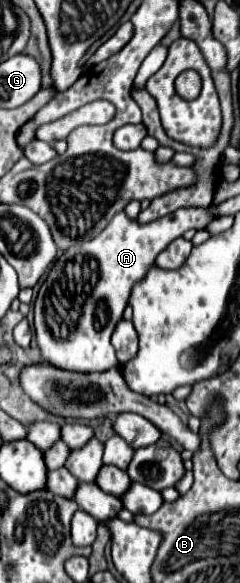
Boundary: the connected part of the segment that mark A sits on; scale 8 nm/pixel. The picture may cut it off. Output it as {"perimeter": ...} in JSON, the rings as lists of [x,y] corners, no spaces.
{"perimeter":[[[213,206],[181,208],[149,224],[139,224],[139,220],[131,220],[125,212],[119,212],[101,234],[65,250],[55,260],[35,300],[35,336],[43,360],[81,372],[117,366],[111,334],[123,316],[133,284],[145,276],[157,254],[175,238],[191,228],[201,230],[215,218]]]}

